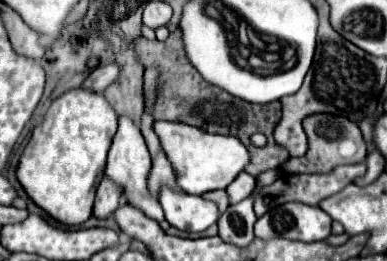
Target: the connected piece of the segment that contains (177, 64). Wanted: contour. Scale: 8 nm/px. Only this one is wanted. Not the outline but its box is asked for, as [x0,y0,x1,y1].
[135,30,289,176]

